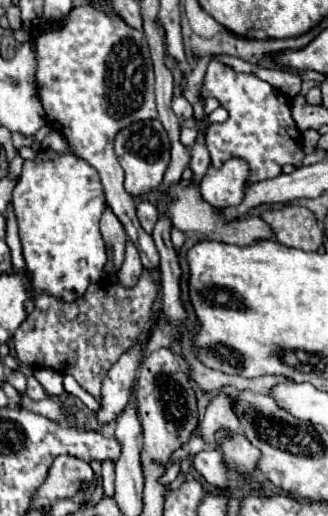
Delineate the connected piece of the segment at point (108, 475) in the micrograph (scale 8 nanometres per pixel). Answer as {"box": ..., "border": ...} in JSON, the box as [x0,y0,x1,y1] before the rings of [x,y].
{"box":[102,461,114,495],"border":[[[104,461],[102,465],[102,485],[106,495],[114,495],[114,465],[112,461]]]}

